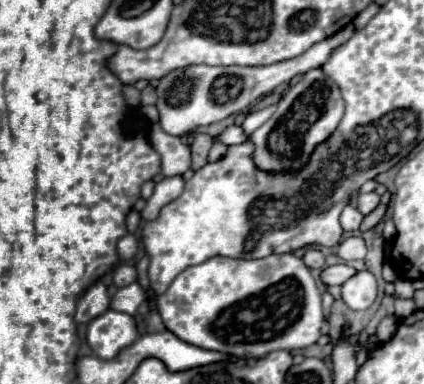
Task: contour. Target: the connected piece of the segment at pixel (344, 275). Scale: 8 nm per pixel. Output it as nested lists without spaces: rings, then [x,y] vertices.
[[[339,264],[339,266],[329,266],[323,270],[321,274],[321,280],[327,284],[327,286],[341,286],[343,282],[347,282],[353,274],[357,274],[357,270],[353,266],[347,266],[347,264]]]

